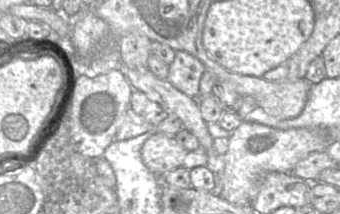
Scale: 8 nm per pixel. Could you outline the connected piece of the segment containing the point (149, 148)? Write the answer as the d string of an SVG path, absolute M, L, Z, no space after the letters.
M160 132L149 137L141 148L143 163L156 176L165 176L181 167L187 154L175 136Z

